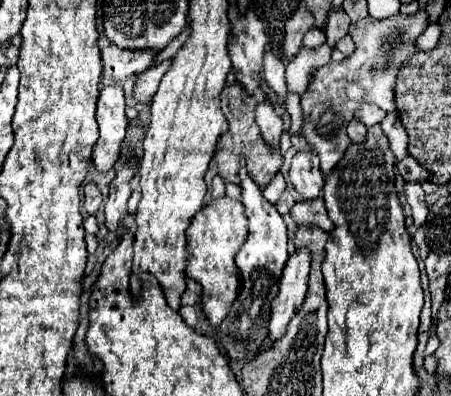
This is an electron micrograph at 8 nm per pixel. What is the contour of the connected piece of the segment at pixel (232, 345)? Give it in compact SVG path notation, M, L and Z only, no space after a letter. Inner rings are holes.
M242 160L242 168L240 168L240 180L242 180L242 184L240 184L242 204L246 208L250 232L234 260L240 270L242 288L240 288L238 298L234 300L228 316L220 322L218 336L220 336L222 350L230 360L248 362L260 352L260 348L266 344L266 338L268 338L270 302L274 300L274 296L278 292L278 280L280 280L282 268L288 260L288 248L286 248L288 238L286 238L286 224L284 224L282 216L278 214L276 206L272 206L270 202L264 200L260 186L248 176L244 160Z

